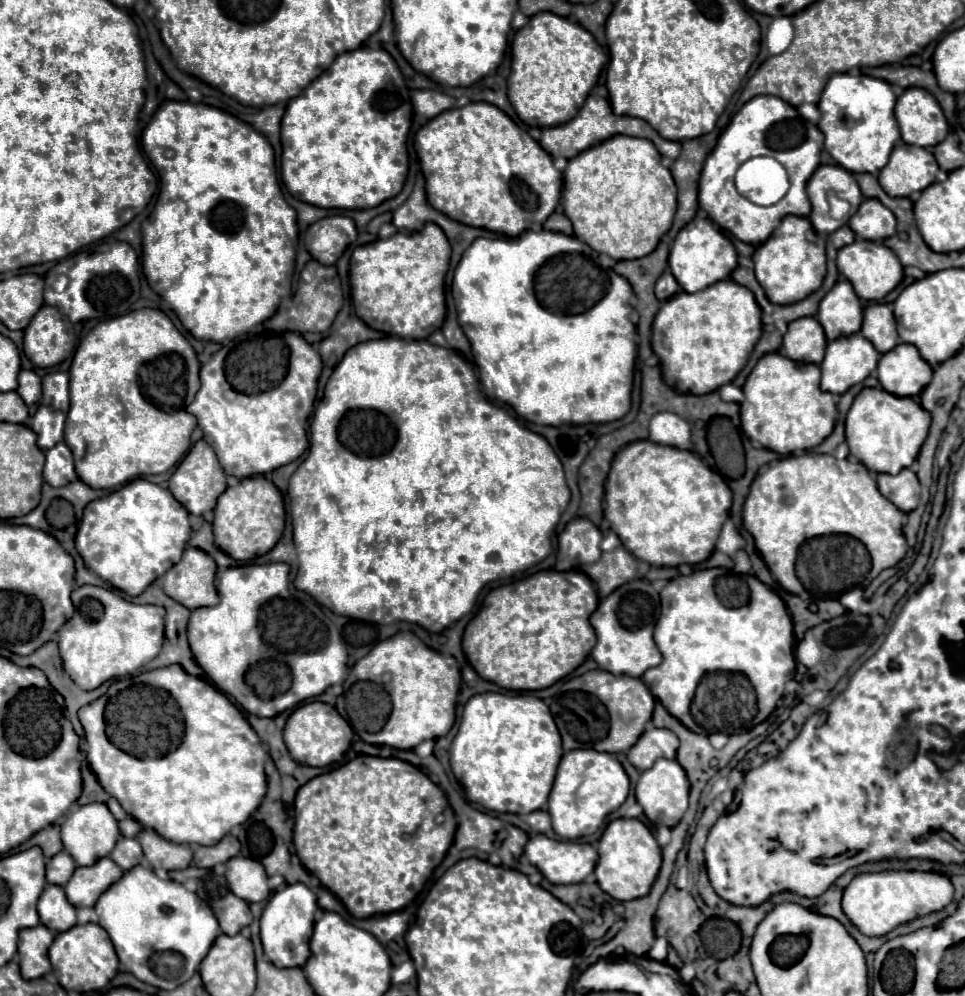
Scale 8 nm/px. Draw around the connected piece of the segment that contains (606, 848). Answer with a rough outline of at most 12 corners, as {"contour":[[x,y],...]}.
{"contour":[[612,820],[596,880],[616,900],[650,892],[662,850],[640,820]]}

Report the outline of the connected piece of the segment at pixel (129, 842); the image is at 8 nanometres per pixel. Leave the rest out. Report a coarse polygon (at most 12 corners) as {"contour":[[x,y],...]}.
{"contour":[[120,838],[110,858],[130,870],[142,862],[136,838]]}

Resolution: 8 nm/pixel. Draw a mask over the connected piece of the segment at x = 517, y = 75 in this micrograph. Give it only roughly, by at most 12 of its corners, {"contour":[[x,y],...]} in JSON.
{"contour":[[540,12],[512,40],[508,98],[528,126],[572,120],[606,54]]}

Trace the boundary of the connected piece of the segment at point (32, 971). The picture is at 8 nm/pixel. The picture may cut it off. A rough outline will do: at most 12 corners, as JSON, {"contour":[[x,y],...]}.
{"contour":[[38,924],[24,928],[18,964],[24,980],[48,974],[54,934]]}

